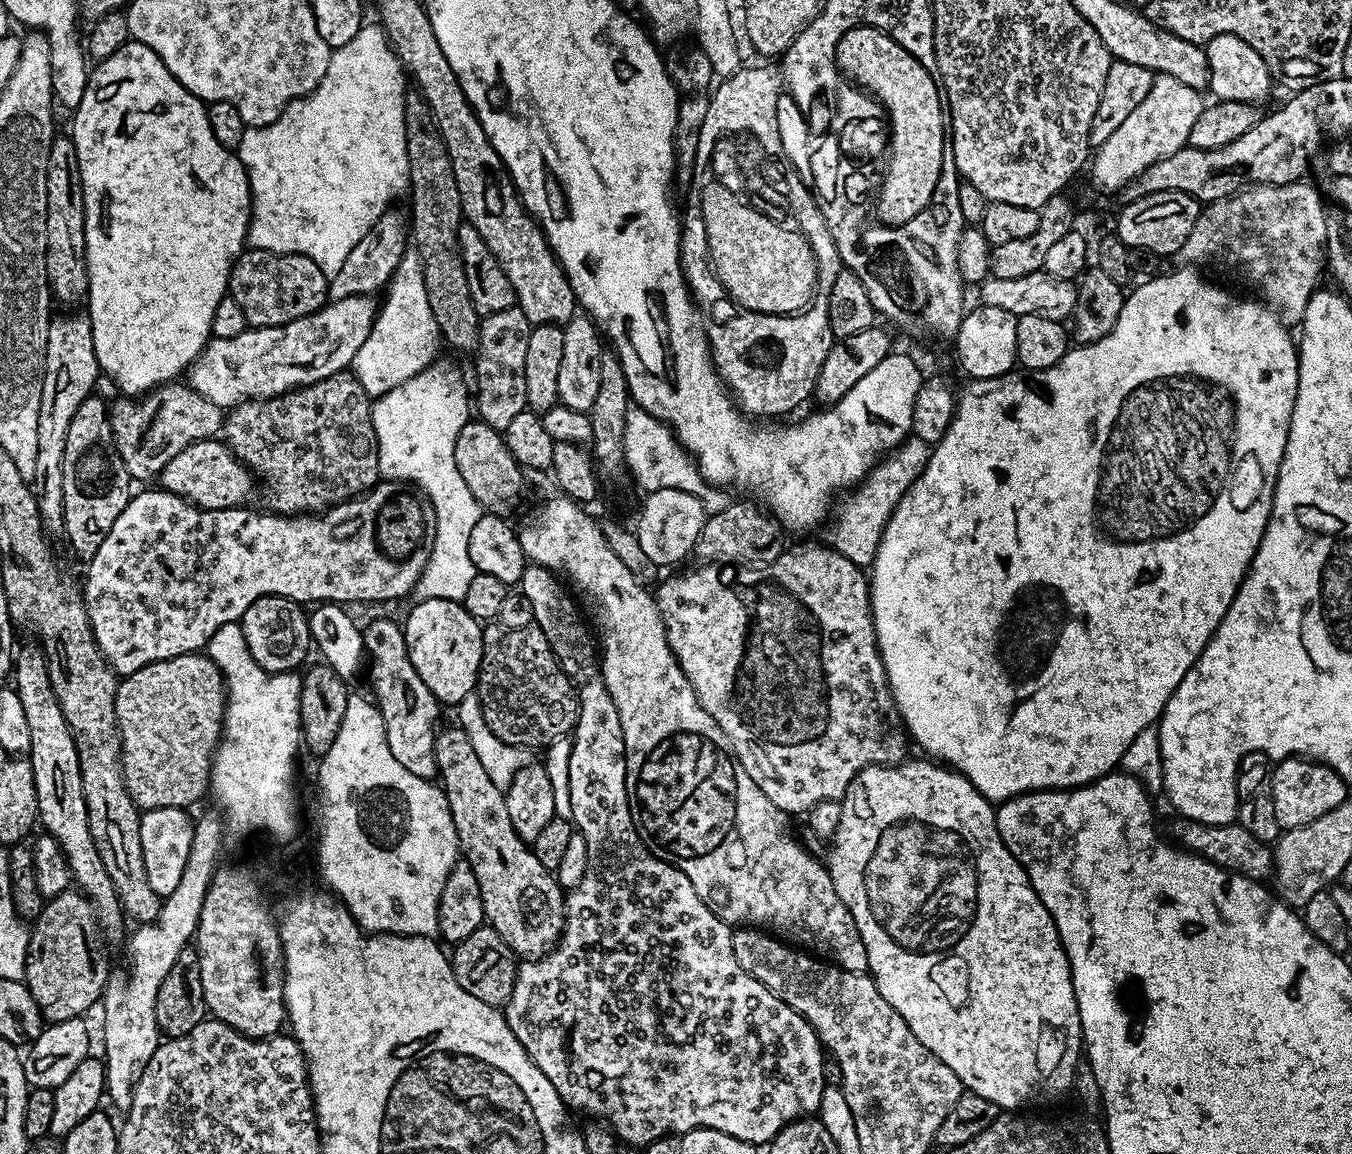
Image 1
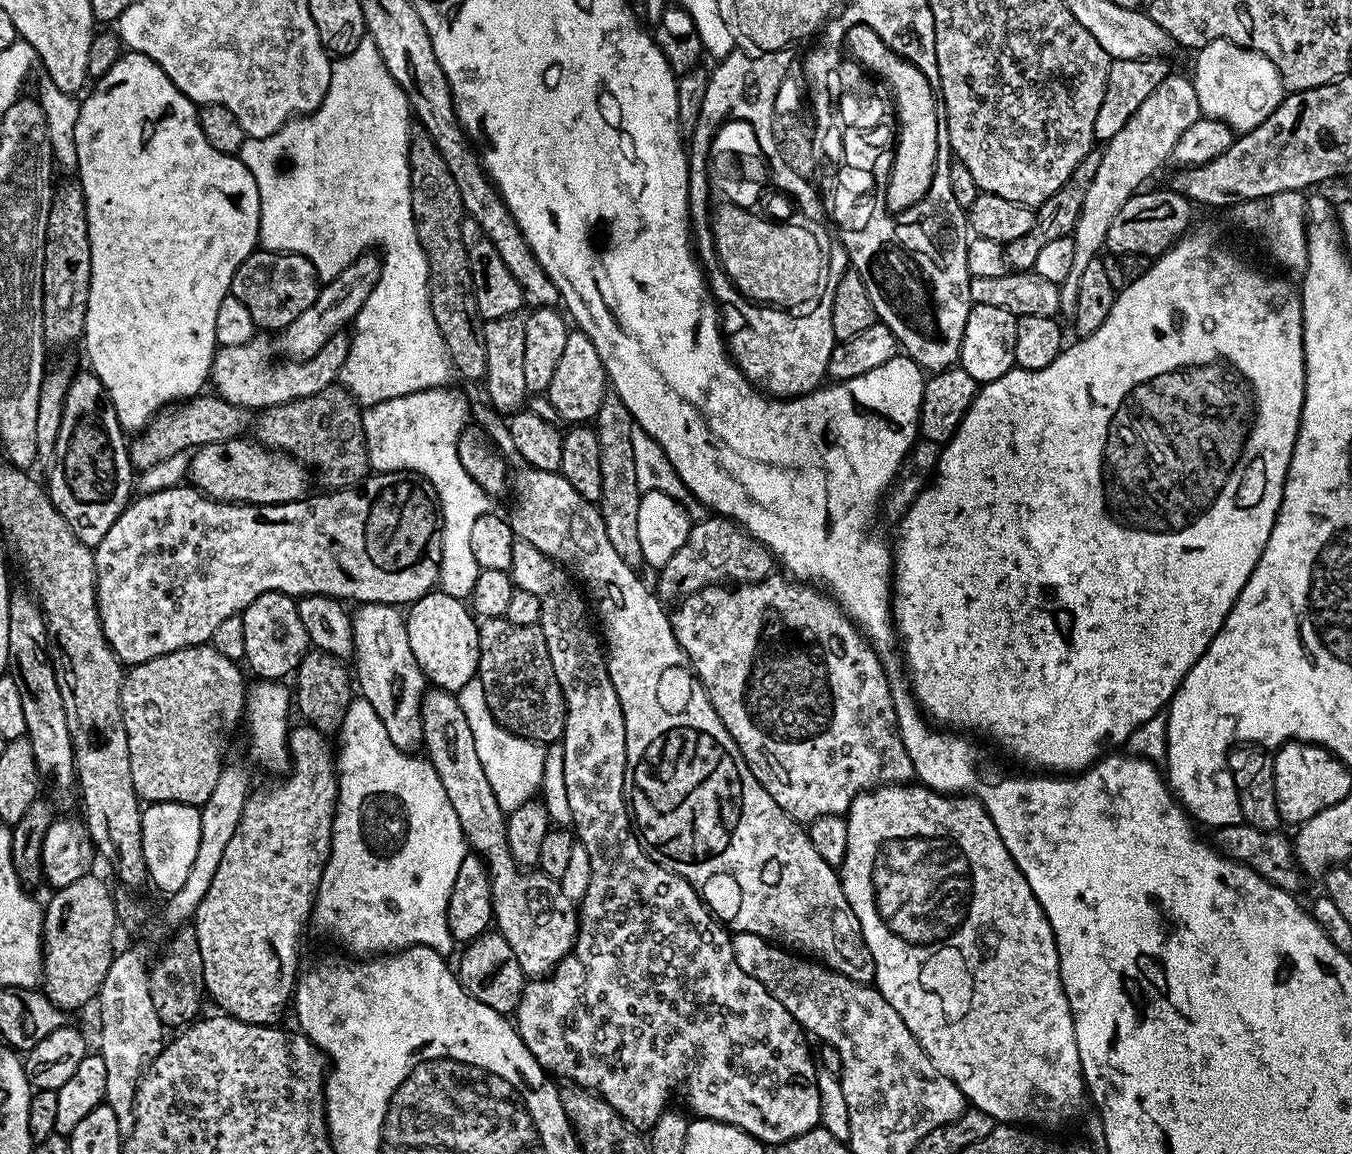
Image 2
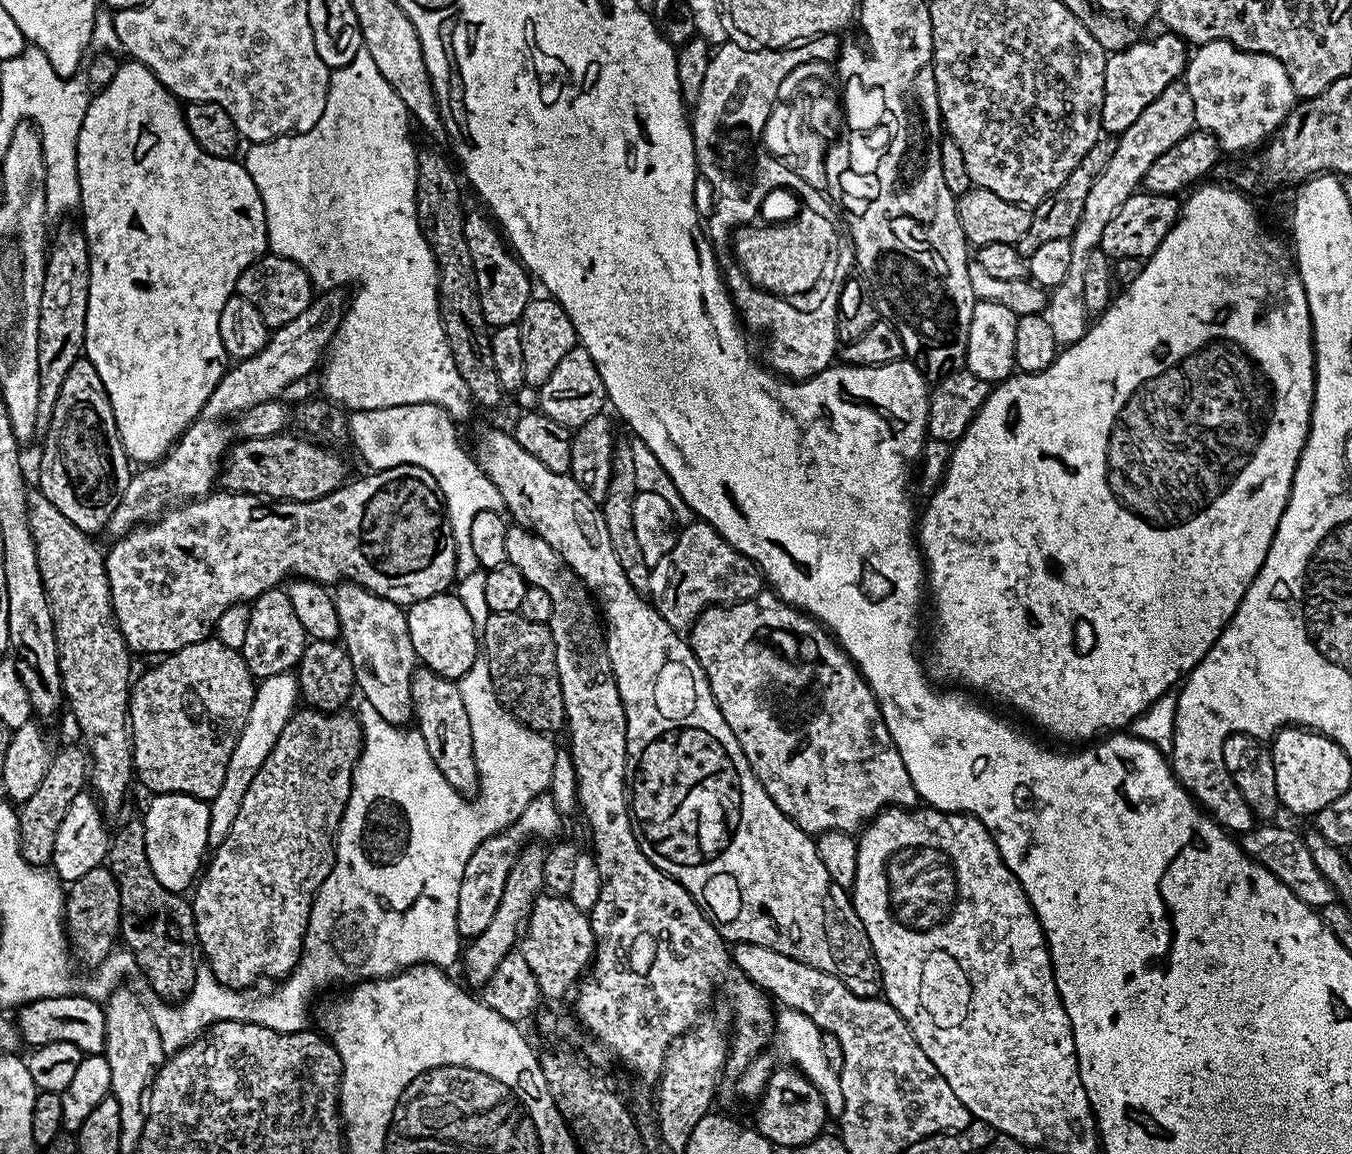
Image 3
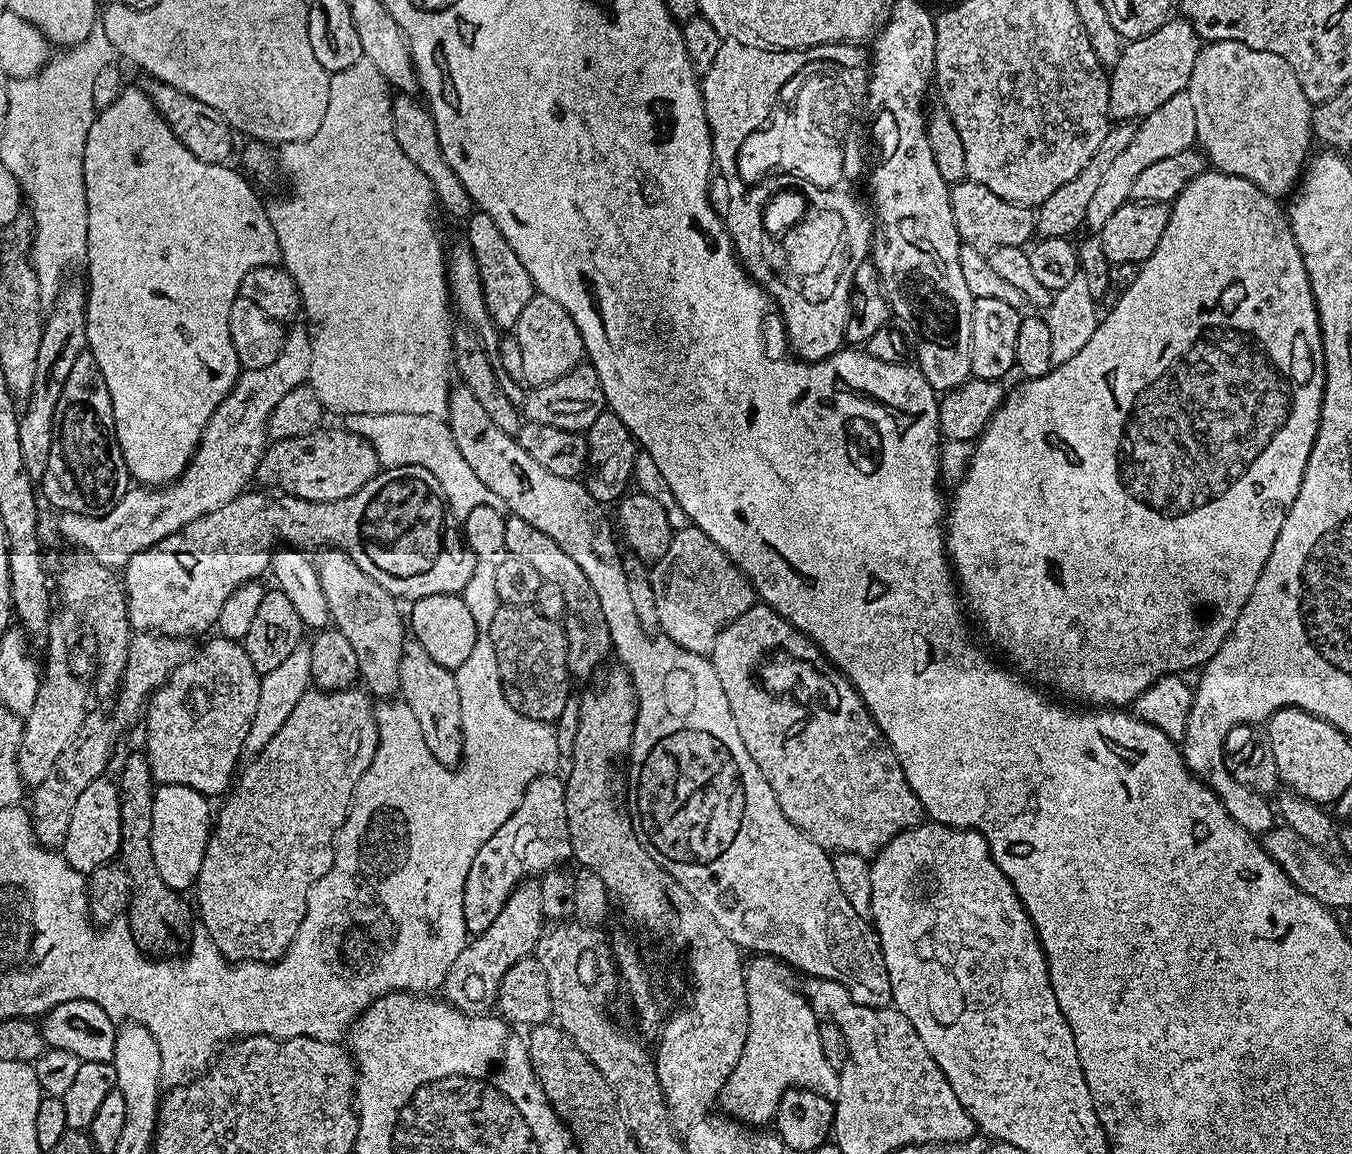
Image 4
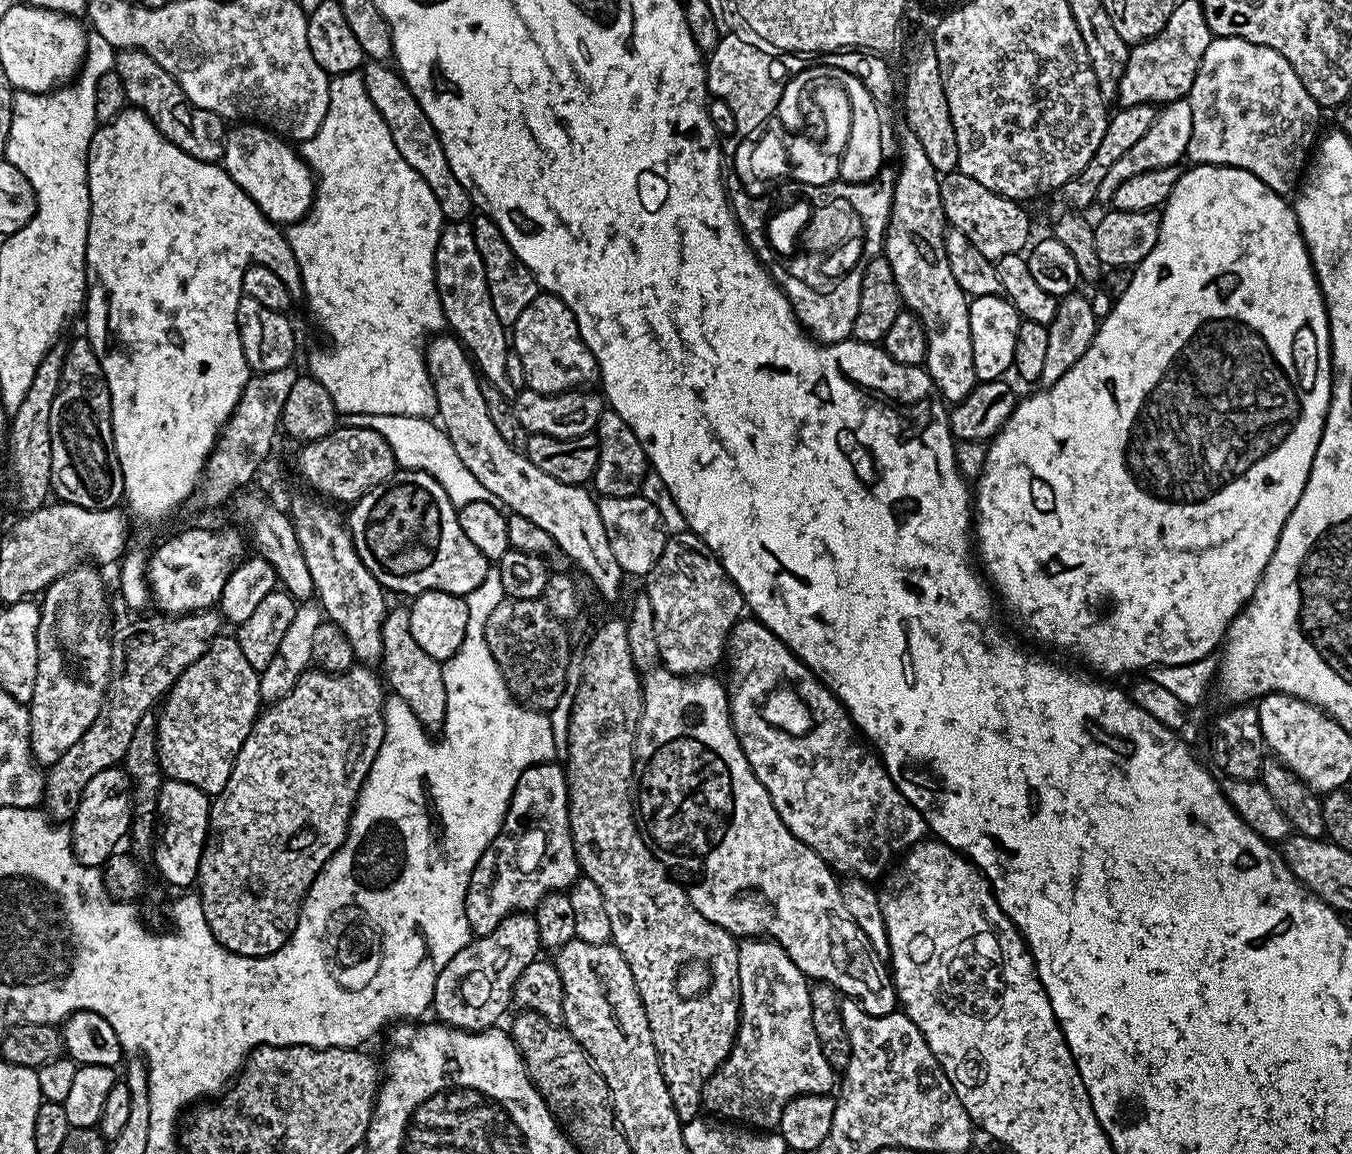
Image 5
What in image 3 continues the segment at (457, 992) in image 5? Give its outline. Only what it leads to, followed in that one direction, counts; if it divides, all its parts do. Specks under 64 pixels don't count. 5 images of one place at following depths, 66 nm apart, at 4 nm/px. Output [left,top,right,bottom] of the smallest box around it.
[462,842,544,986]

